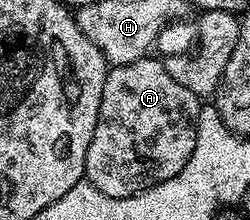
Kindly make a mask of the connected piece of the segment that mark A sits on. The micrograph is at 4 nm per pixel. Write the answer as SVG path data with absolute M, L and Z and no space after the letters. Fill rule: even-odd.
M145 58L129 64L117 64L109 67L108 77L102 86L102 102L98 106L98 122L94 126L94 138L90 138L90 146L86 150L84 175L91 184L98 186L98 190L102 190L102 194L110 194L110 198L130 198L130 194L138 194L150 186L158 186L158 182L166 182L166 178L174 178L174 174L178 174L178 170L182 170L182 166L186 166L186 162L190 162L190 154L194 154L198 114L202 107L201 97L194 95L190 90L186 90L186 86L182 86L182 82L170 78L163 59L152 59Z

